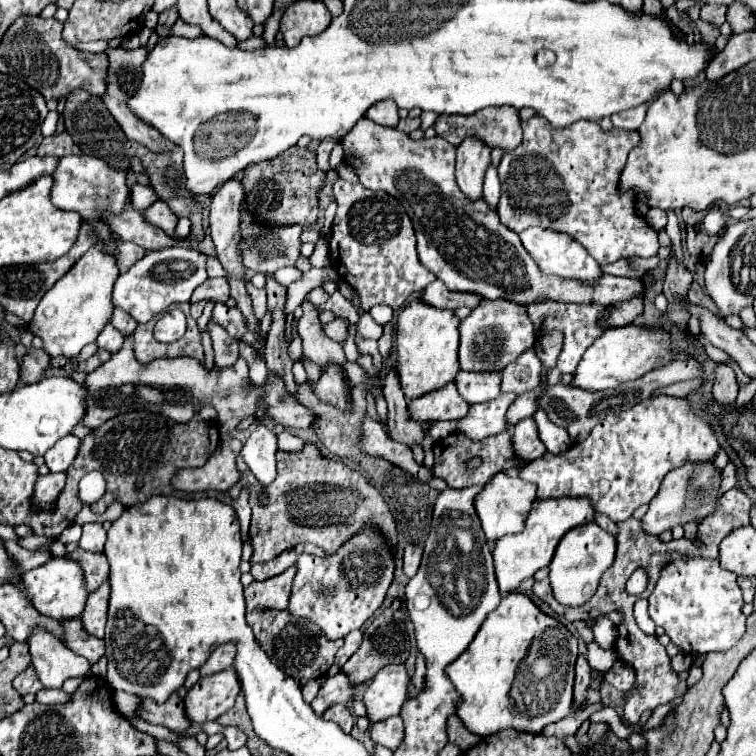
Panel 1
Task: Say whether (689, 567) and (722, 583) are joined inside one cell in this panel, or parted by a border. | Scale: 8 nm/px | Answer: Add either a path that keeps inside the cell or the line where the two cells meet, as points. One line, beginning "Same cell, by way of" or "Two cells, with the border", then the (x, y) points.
Same cell, by way of (706, 577)

